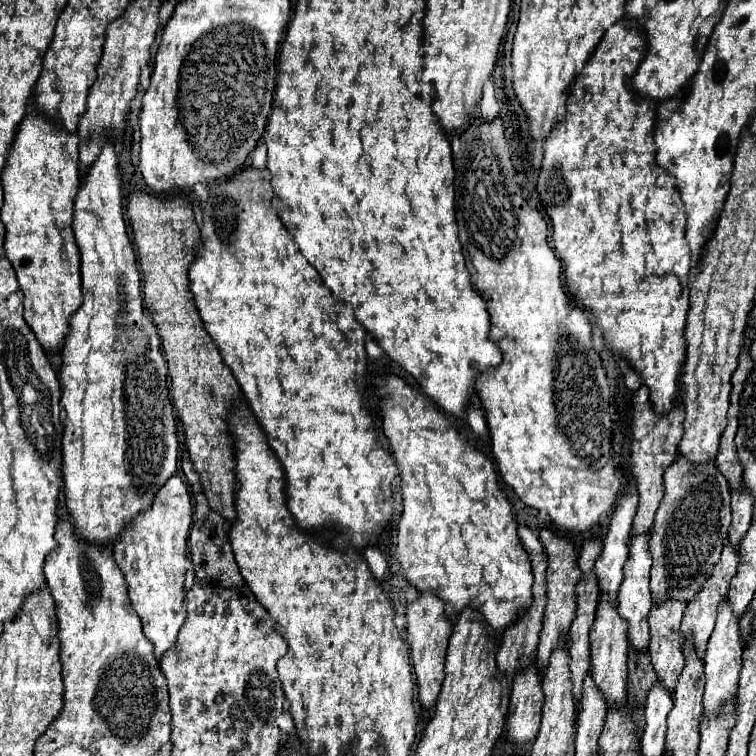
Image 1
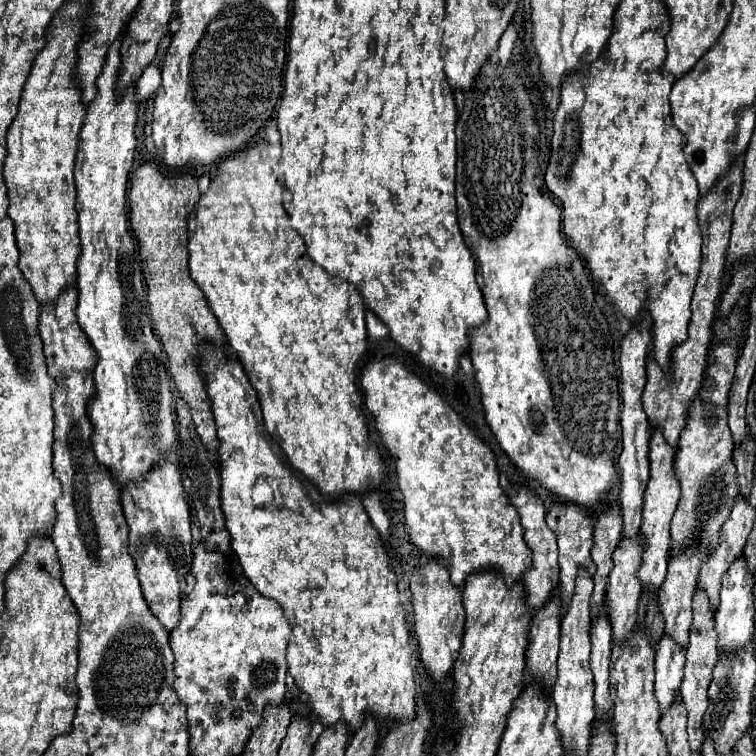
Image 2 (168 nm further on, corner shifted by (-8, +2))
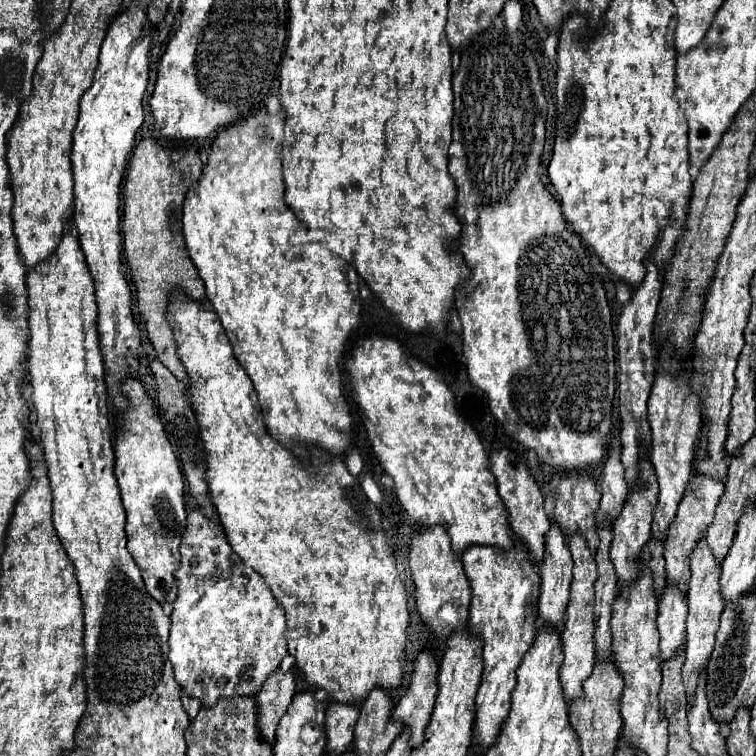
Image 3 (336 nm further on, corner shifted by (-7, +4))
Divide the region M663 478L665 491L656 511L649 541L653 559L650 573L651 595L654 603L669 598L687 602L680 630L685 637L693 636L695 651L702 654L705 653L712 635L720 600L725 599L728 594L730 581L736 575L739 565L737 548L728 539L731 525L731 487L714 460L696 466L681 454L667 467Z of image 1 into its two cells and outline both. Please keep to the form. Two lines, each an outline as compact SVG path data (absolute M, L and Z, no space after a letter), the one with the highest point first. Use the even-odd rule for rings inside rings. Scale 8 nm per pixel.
M681 454L677 455L672 465L667 467L663 478L665 491L656 511L649 541L653 559L650 573L651 595L654 603L669 598L690 602L700 591L701 585L704 585L710 577L713 566L720 559L724 542L729 538L731 487L714 460L696 466Z
M727 539L724 542L720 559L716 565L713 566L710 577L708 577L704 585L701 585L701 589L698 594L696 594L696 597L694 597L692 601L687 602L680 630L685 637L689 635L693 636L695 651L697 651L697 653L702 654L706 651L710 635L712 635L712 630L717 620L717 610L720 605L720 600L725 599L726 594L728 594L730 581L732 581L732 578L736 575L738 565L739 553L737 553L737 548Z

